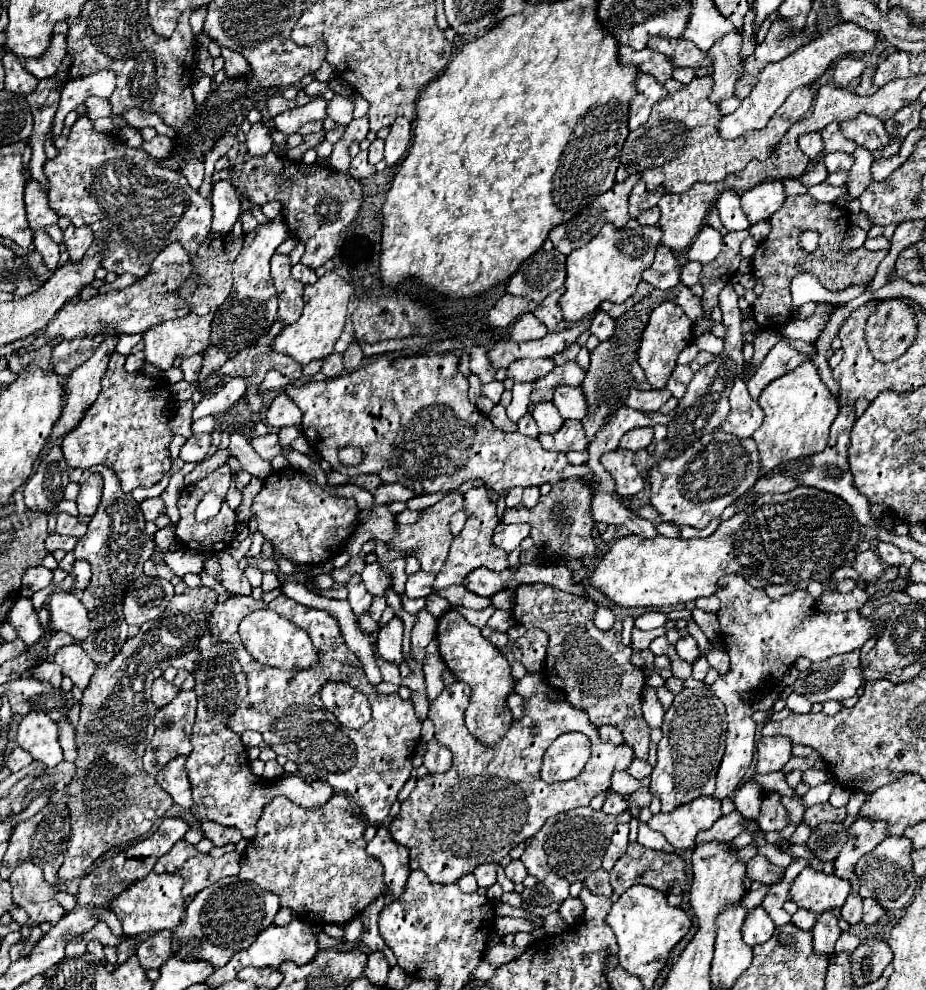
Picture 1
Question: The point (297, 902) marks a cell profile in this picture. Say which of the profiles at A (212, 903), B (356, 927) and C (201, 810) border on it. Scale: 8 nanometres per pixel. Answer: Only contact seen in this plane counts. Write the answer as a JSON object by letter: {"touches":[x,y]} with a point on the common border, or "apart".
{"A":{"touches":[262,888]},"B":{"touches":[351,919]},"C":{"touches":[307,807]}}

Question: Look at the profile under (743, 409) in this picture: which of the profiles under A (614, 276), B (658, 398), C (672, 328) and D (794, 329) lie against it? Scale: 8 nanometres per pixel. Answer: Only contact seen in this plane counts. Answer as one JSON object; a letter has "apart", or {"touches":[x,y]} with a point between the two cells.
{"A":"apart","B":"apart","C":"apart","D":"apart"}

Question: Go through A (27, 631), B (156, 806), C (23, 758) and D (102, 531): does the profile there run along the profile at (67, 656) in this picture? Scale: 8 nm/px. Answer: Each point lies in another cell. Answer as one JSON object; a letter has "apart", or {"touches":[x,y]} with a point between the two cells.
{"A":"apart","B":{"touches":[90,678]},"C":"apart","D":{"touches":[87,654]}}

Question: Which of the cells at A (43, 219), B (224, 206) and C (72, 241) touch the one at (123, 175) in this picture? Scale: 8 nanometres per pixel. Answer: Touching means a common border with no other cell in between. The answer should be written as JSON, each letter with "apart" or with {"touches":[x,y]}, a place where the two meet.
{"A":{"touches":[50,206]},"B":{"touches":[211,215]},"C":{"touches":[79,225]}}

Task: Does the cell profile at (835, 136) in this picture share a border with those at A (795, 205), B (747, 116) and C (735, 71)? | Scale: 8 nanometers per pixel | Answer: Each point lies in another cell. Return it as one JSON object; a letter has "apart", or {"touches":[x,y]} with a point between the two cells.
{"A":"apart","B":"apart","C":"apart"}

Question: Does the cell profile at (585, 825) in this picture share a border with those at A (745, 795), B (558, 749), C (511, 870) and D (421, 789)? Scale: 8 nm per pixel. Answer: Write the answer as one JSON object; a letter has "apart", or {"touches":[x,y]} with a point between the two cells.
{"A":"apart","B":"apart","C":{"touches":[524,865]},"D":{"touches":[554,815]}}

